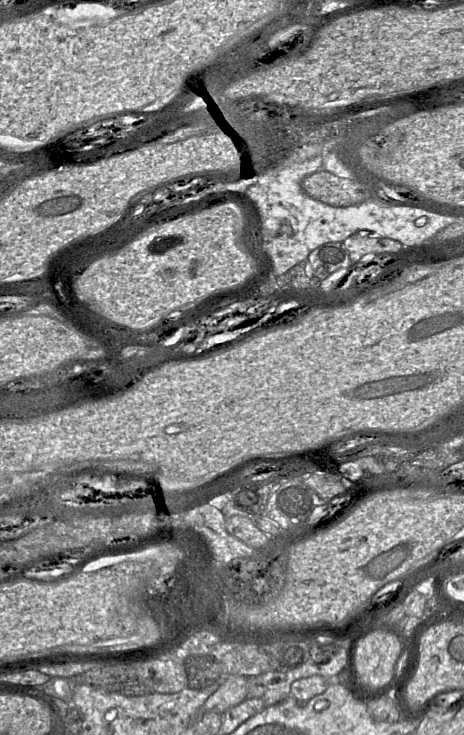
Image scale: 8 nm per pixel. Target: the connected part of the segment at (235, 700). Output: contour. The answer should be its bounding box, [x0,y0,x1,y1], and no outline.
[204,675,247,714]

